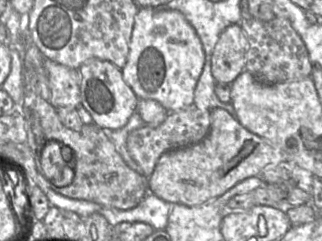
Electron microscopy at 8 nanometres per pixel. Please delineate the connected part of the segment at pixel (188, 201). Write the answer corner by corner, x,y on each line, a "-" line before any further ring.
214,108
210,119
210,130
203,140
160,156
147,178
148,192
168,203
200,206
221,196
242,180
259,176
269,165
286,165
280,149
246,129
235,115

